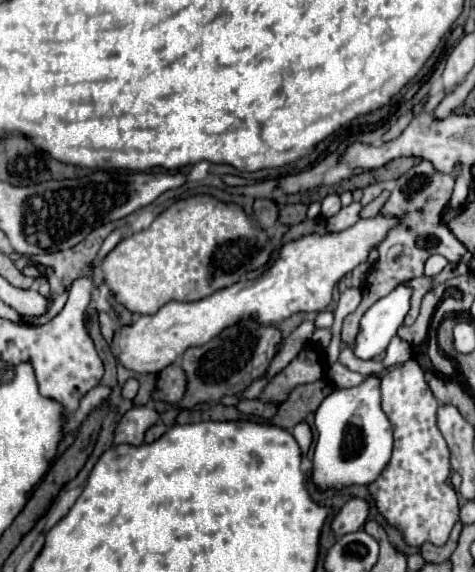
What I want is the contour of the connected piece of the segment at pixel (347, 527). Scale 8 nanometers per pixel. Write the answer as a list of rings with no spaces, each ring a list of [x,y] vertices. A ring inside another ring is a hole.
[[[352,497],[342,509],[340,513],[334,517],[332,521],[332,529],[336,535],[346,535],[346,533],[352,533],[352,531],[358,531],[364,527],[366,519],[368,519],[368,513],[370,513],[370,503],[366,499],[360,499],[360,497]]]

